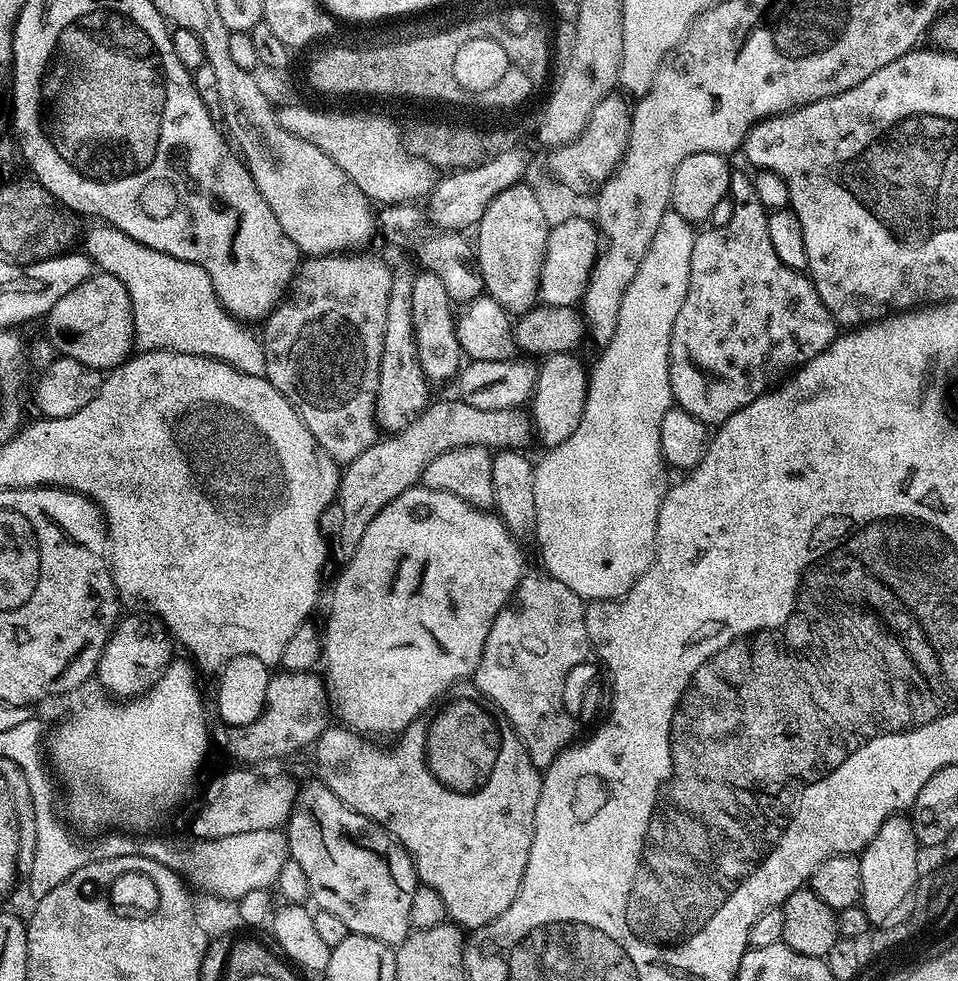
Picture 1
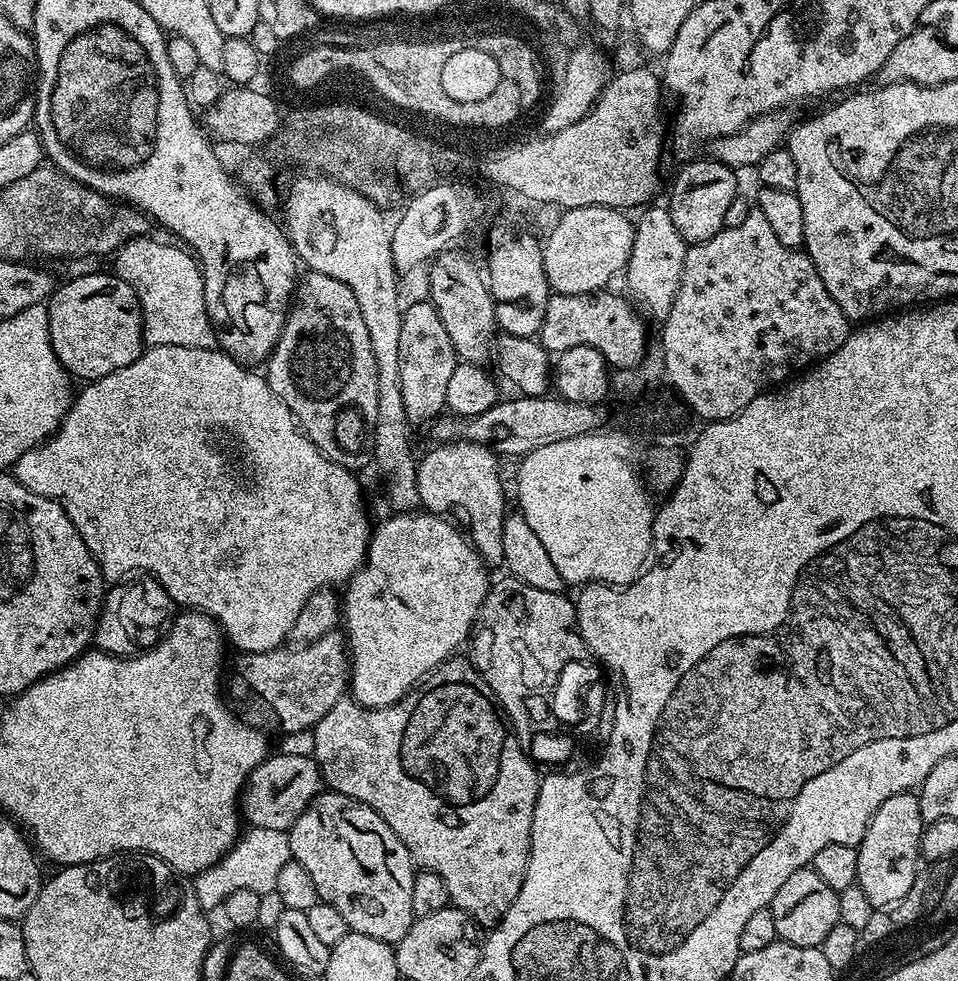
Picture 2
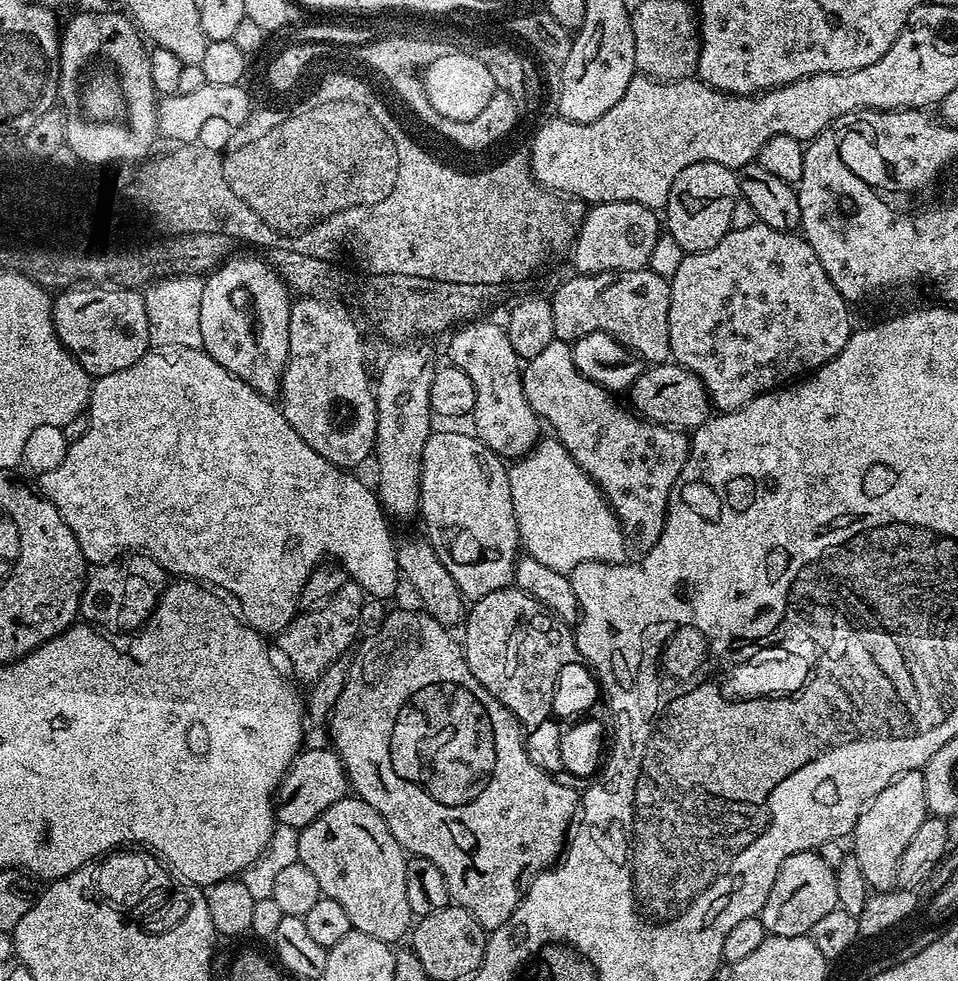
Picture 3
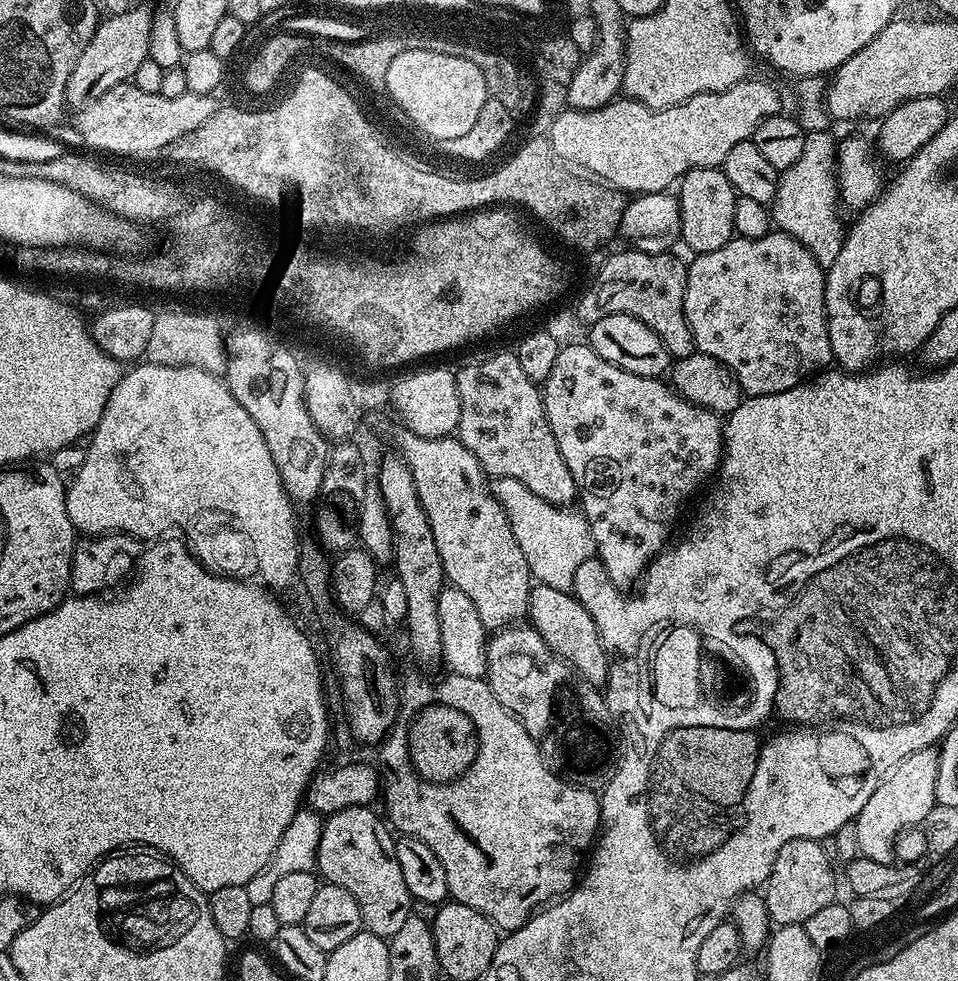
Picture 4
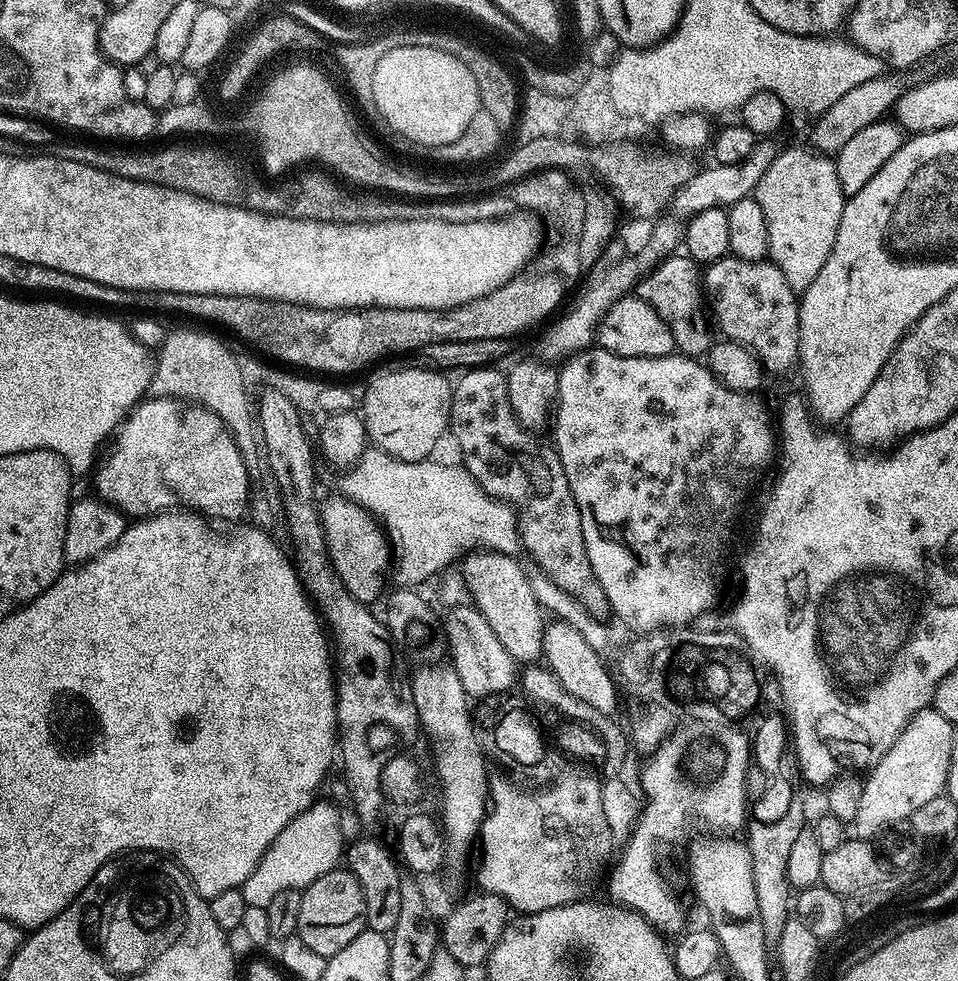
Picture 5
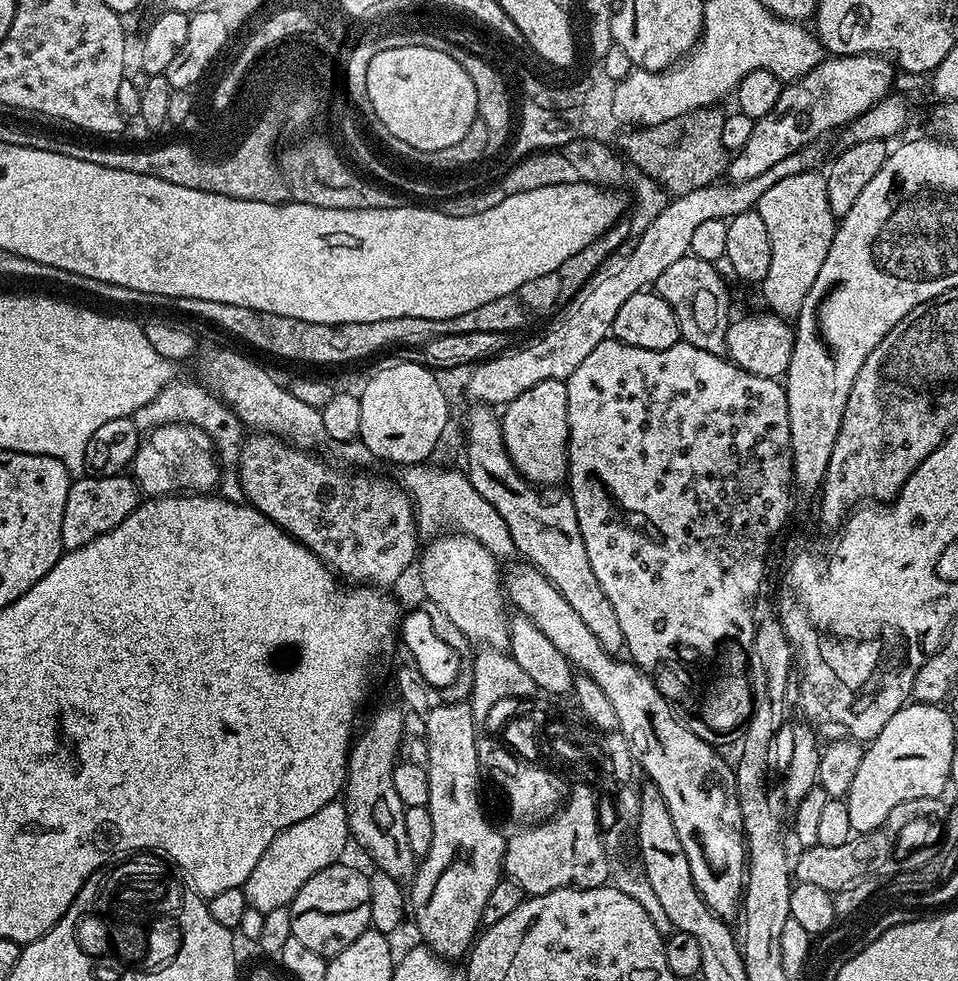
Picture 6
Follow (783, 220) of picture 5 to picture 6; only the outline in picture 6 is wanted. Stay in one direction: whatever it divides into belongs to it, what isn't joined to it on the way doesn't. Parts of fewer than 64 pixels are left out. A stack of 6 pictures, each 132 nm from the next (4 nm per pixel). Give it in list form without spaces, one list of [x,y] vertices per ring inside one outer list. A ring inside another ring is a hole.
[[[817,171],[788,176],[771,186],[756,207],[771,242],[770,268],[760,289],[769,309],[787,320],[800,315],[806,295],[818,278],[833,241],[836,217],[830,210],[825,182],[826,178]]]

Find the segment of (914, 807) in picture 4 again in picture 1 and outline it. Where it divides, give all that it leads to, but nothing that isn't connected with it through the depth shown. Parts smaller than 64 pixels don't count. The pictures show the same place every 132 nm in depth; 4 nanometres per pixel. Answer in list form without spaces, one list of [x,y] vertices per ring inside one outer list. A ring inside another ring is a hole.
[[[897,814],[882,822],[878,834],[874,834],[864,851],[859,853],[862,866],[860,904],[868,915],[869,925],[880,926],[891,921],[891,916],[903,906],[904,899],[908,900],[913,895],[917,887],[917,877],[922,872],[920,852],[922,853],[922,848],[916,843],[911,819],[907,815]]]

